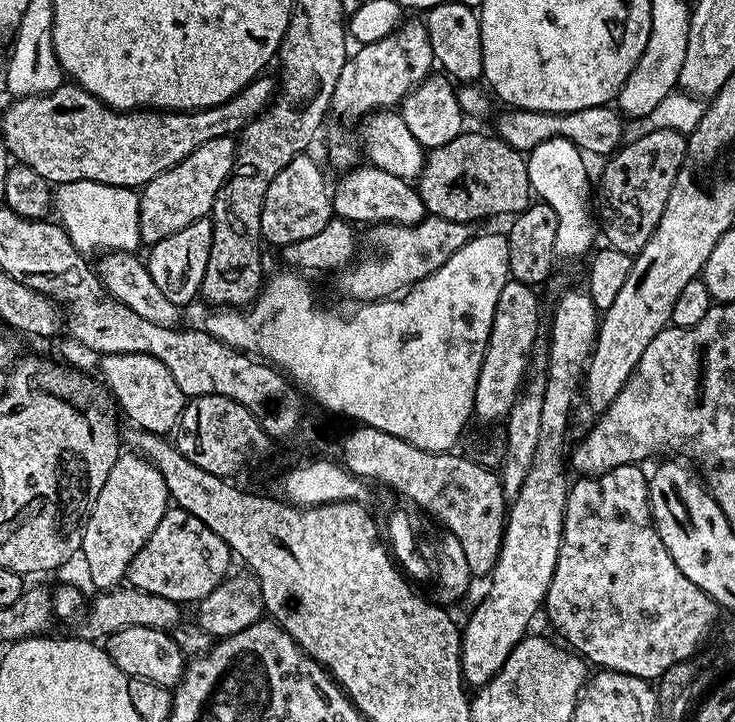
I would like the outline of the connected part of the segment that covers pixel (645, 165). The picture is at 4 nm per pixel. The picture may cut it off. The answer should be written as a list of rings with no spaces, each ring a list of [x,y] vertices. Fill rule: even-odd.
[[[654,130],[640,134],[633,144],[625,143],[612,153],[604,173],[598,180],[598,191],[594,200],[598,205],[598,224],[607,247],[622,250],[627,256],[637,252],[650,242],[662,210],[670,198],[670,190],[678,178],[678,170],[688,153],[685,133],[674,130]]]

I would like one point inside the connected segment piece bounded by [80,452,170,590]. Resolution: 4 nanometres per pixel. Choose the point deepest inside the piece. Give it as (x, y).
(134, 499)

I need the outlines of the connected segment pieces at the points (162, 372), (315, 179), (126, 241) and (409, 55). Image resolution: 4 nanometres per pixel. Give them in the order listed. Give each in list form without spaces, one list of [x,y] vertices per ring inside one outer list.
[[[106,354],[100,356],[100,376],[106,387],[112,391],[120,408],[133,421],[135,427],[144,432],[168,434],[180,422],[186,398],[182,390],[178,390],[178,382],[174,382],[174,374],[158,362],[158,358],[150,358],[150,354]]]
[[[301,154],[295,156],[291,162],[282,169],[278,178],[270,182],[270,190],[266,190],[266,202],[262,206],[262,226],[260,235],[265,241],[268,240],[277,246],[302,242],[302,238],[310,238],[326,226],[326,222],[333,219],[332,197],[330,195],[330,184],[324,181],[324,172],[311,160],[311,155]]]
[[[93,180],[59,185],[54,192],[54,212],[68,237],[79,252],[105,254],[118,251],[133,252],[141,247],[140,192],[116,188]]]
[[[405,19],[393,32],[386,34],[386,38],[359,45],[349,55],[346,66],[342,66],[342,74],[338,74],[338,86],[334,86],[331,115],[359,121],[377,110],[395,109],[433,68],[434,57],[427,23],[423,19]]]

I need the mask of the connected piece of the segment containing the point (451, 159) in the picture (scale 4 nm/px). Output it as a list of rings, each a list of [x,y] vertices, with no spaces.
[[[465,130],[450,142],[431,149],[424,157],[424,169],[418,177],[418,191],[424,203],[425,213],[453,220],[455,224],[471,225],[472,220],[484,220],[487,216],[515,217],[528,208],[534,193],[528,181],[528,162],[525,153],[511,148],[499,135],[487,136],[484,132]]]

